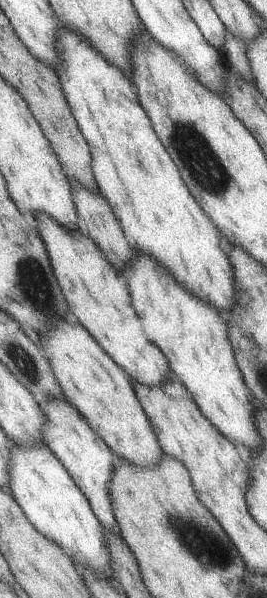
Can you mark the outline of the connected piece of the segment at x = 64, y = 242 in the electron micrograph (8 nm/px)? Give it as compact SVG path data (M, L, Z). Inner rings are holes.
M44 214L33 216L39 236L42 238L50 265L56 276L62 295L69 305L71 312L77 322L102 346L102 349L126 372L130 379L136 380L142 385L158 385L164 380L173 379L167 357L151 342L144 333L142 320L131 304L131 297L127 279L122 271L117 270L104 257L103 251L92 241L91 237L78 230L69 230L66 226L59 224L54 218Z

